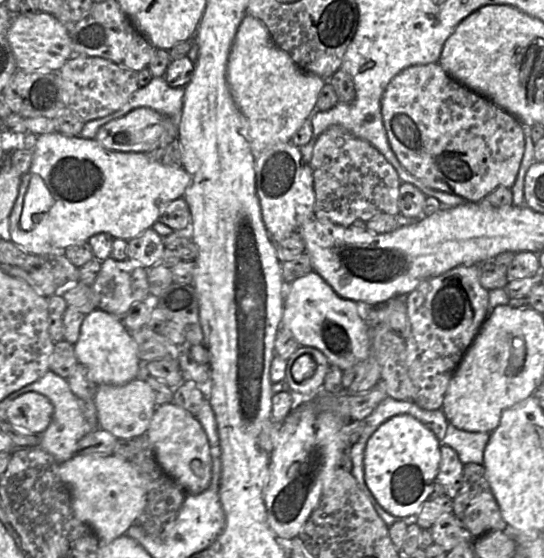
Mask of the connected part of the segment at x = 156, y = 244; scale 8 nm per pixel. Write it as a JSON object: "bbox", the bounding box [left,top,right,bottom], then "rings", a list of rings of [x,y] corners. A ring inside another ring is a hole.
{"bbox":[127,228,164,269],"rings":[[[152,228],[127,241],[127,256],[130,260],[140,263],[146,269],[161,261],[164,244],[162,237]]]}

